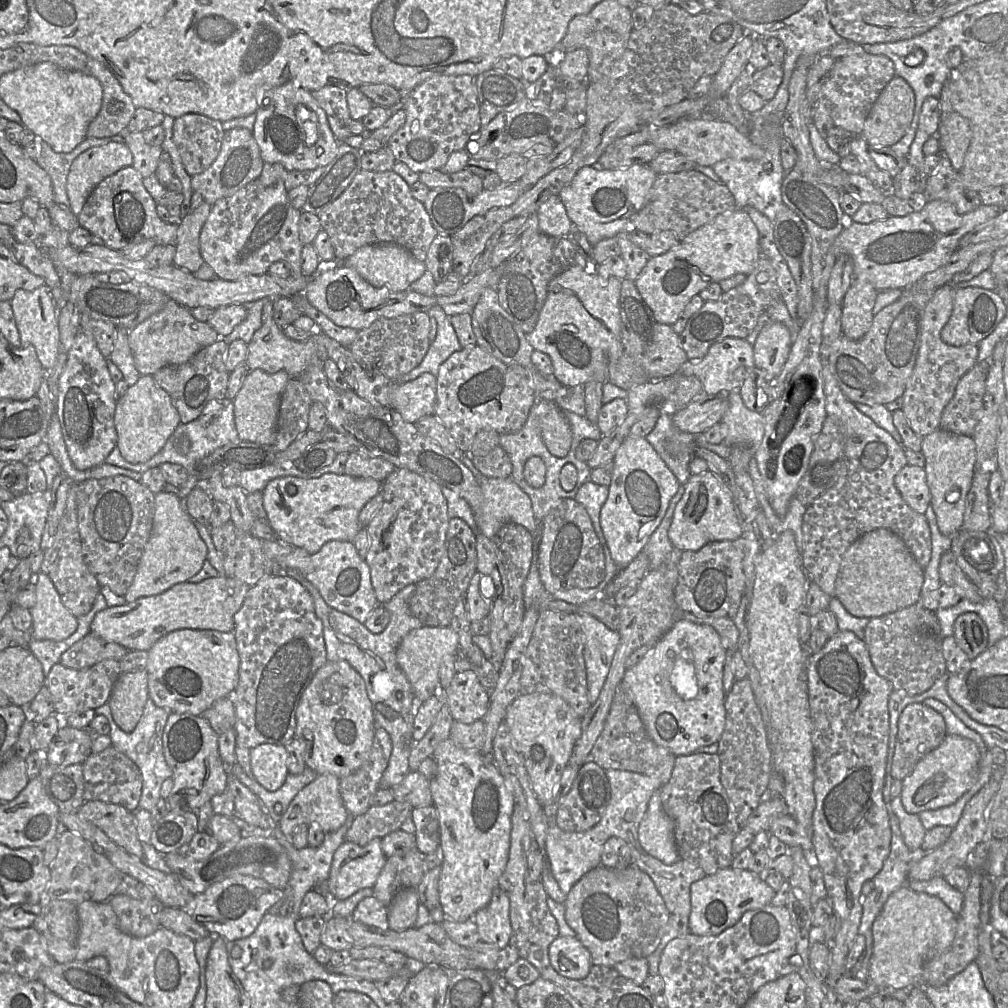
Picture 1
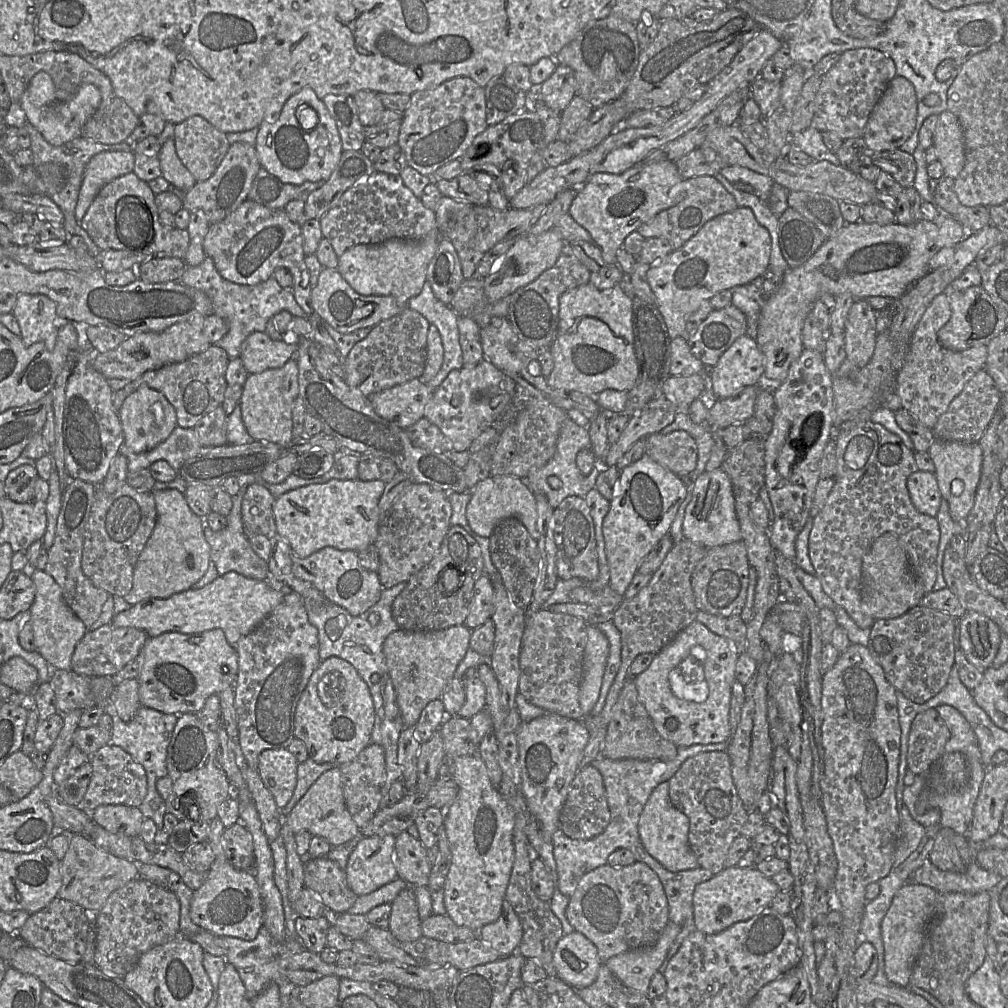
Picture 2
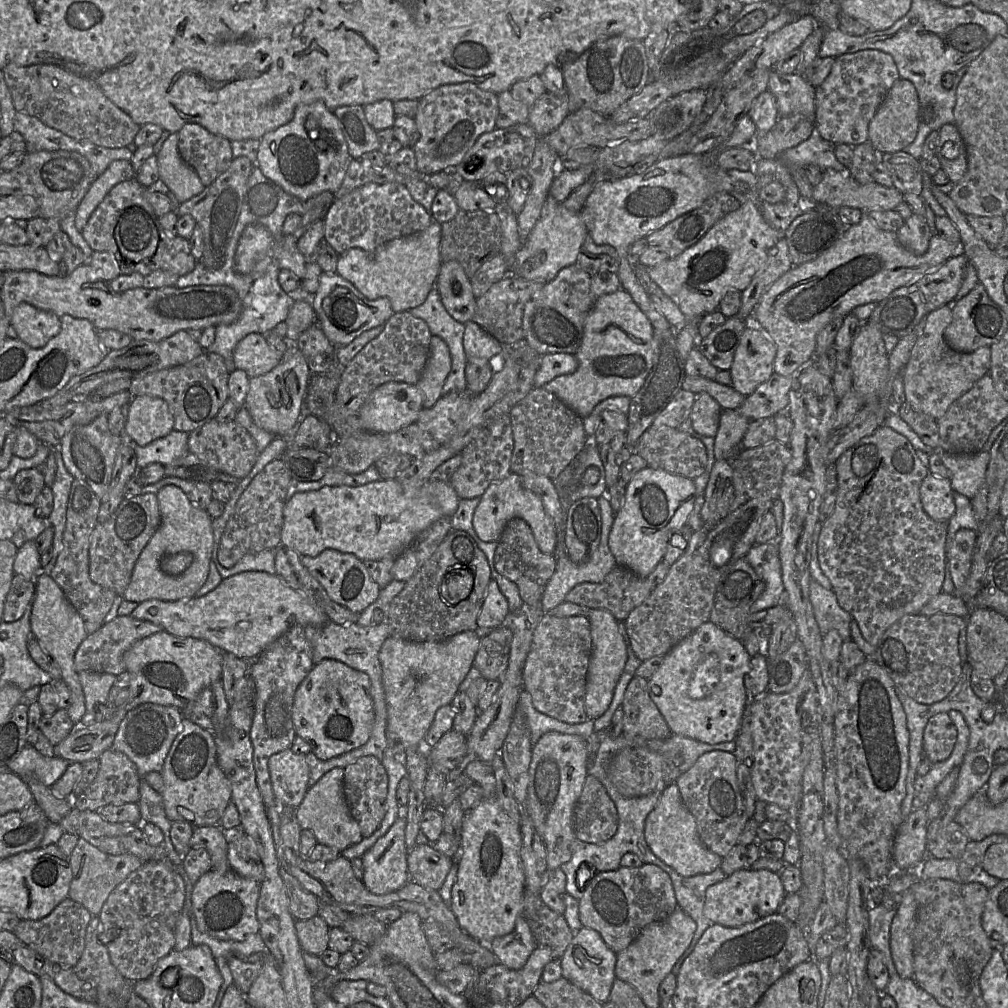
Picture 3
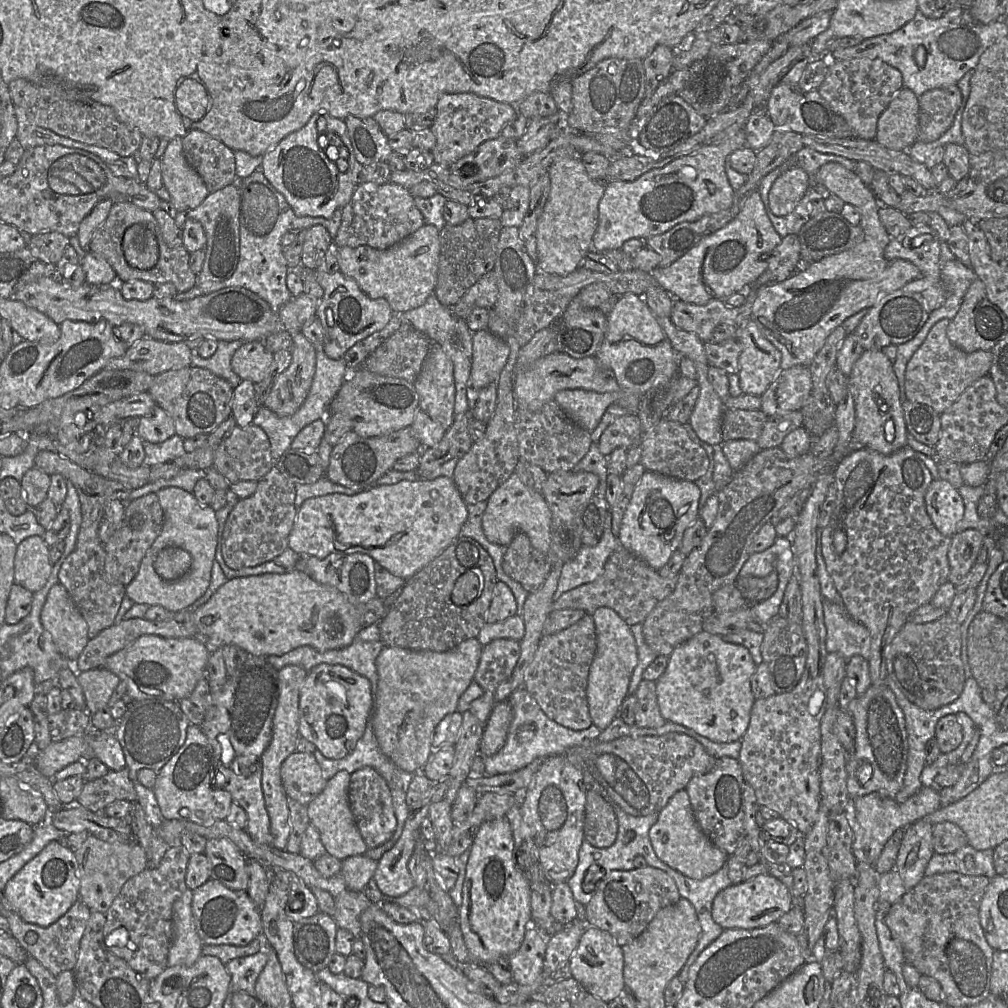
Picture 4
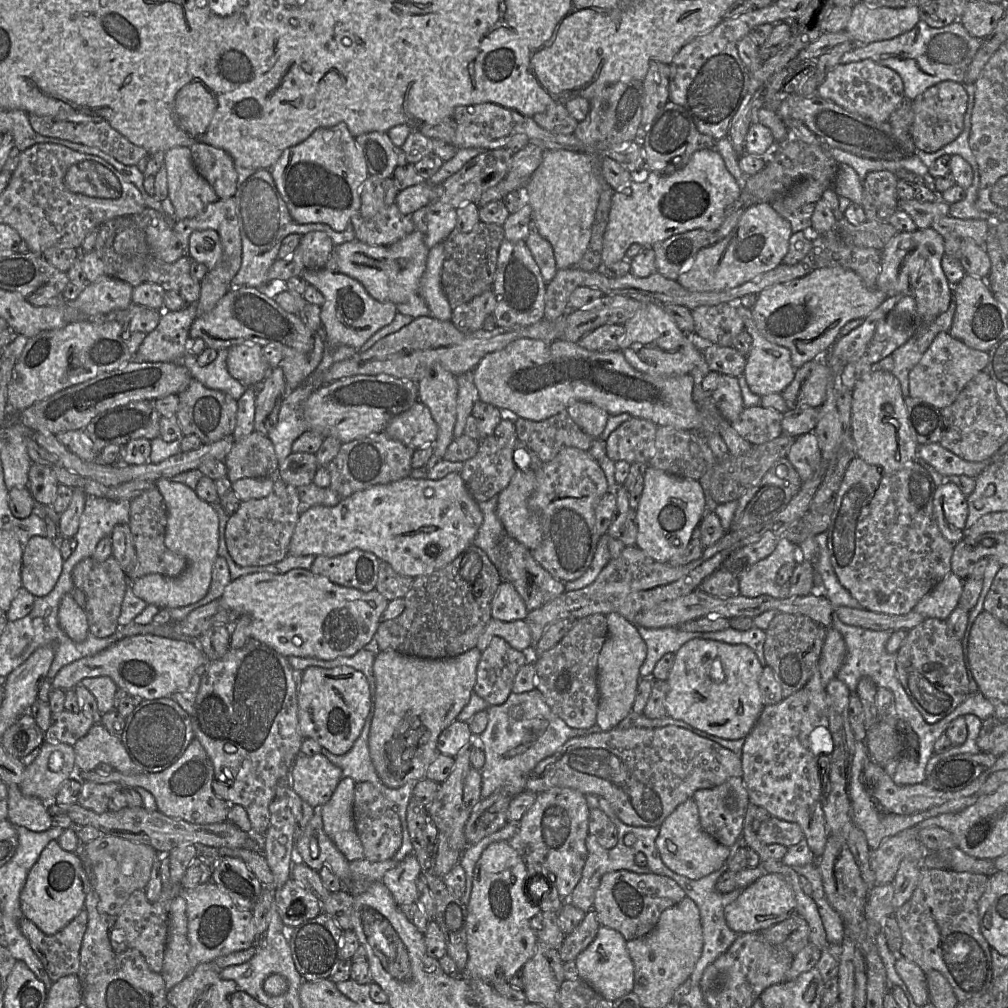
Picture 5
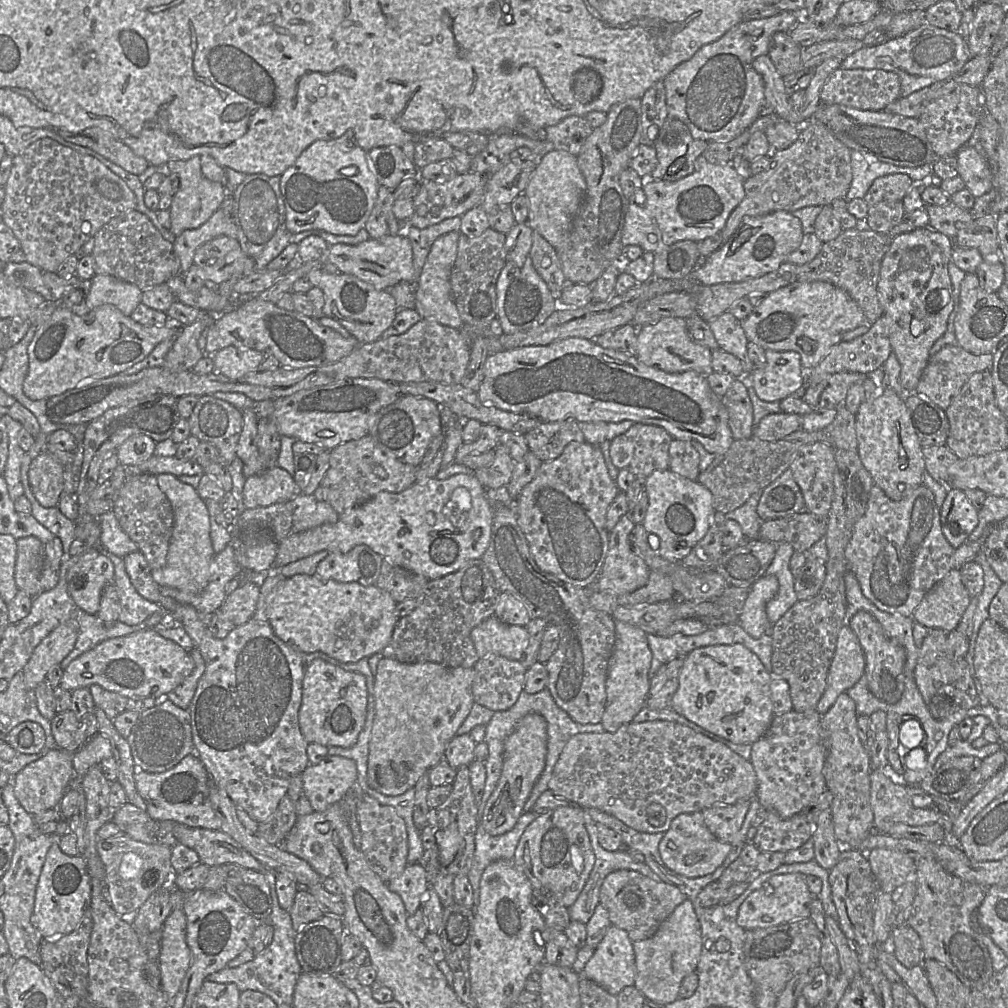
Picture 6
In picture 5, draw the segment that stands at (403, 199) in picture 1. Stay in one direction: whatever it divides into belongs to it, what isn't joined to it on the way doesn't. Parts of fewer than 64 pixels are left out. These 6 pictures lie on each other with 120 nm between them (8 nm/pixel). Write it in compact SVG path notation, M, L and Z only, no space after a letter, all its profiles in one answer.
M396 203L371 218L357 213L352 216L350 223L356 240L376 246L391 245L415 231L411 215L402 214Z

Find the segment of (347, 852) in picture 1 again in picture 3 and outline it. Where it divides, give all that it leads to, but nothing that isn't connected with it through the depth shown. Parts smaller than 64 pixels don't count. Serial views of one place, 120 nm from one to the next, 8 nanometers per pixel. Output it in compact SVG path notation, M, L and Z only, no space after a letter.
M399 807L398 818L389 830L361 857L363 867L362 883L371 893L385 895L401 889L409 882L407 869L407 848L405 830L407 808Z

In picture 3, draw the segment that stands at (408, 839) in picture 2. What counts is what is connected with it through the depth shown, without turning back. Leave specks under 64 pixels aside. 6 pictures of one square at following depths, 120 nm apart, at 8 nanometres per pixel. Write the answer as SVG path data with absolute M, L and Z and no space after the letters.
M417 844L407 854L409 881L430 890L442 887L452 865L452 859L435 850L432 844Z

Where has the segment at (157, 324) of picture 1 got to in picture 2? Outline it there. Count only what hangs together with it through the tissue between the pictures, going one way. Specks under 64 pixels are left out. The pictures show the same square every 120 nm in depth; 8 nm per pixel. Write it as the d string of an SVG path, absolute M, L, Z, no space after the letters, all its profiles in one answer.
M180 322L162 332L142 332L127 337L117 348L105 353L95 353L92 365L107 380L125 379L132 382L146 371L182 362L206 351L210 346L202 330L195 329L189 322Z

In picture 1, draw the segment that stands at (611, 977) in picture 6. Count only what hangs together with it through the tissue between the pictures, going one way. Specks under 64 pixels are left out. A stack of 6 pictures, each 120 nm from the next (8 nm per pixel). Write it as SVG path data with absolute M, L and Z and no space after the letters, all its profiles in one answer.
M558 936L550 944L549 960L560 975L576 980L585 978L592 966L589 950L571 936Z

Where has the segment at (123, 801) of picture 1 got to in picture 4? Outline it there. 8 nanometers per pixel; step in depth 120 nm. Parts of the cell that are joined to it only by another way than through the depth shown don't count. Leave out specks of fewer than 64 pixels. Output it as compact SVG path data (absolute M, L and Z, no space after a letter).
M127 767L120 771L109 770L104 776L85 782L76 803L92 812L103 812L106 806L117 800L137 802Z

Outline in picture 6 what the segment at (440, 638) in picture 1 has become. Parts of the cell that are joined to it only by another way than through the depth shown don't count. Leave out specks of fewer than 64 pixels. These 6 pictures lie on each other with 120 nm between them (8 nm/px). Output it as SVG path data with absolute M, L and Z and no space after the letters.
M382 656L374 675L374 719L369 741L367 782L370 788L397 796L445 759L445 749L474 703L474 667L447 667L436 662L403 663Z

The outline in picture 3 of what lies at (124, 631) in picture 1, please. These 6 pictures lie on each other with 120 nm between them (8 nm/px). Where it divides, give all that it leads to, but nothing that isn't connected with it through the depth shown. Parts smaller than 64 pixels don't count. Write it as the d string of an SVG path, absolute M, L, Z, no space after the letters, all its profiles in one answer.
M245 571L222 579L215 589L200 597L177 601L146 600L139 603L130 615L157 624L174 636L206 640L222 652L243 659L255 659L267 646L294 626L323 626L331 621L306 595L288 586L278 575L263 571Z

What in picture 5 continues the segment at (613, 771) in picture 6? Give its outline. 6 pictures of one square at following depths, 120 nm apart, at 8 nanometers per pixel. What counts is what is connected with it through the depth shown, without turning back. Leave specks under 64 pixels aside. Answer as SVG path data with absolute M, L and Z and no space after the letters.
M677 727L614 728L569 739L553 755L541 760L529 773L526 790L541 793L553 787L567 787L605 798L619 819L630 826L660 827L664 820L699 789L716 787L731 777L742 777L742 760L734 752Z

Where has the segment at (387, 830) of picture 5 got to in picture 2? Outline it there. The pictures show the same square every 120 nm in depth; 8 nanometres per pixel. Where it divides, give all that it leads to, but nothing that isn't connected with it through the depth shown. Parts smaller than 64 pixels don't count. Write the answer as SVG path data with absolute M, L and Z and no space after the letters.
M370 743L353 760L337 766L341 770L345 805L357 827L362 829L380 809L382 790L386 782L384 749L378 744Z

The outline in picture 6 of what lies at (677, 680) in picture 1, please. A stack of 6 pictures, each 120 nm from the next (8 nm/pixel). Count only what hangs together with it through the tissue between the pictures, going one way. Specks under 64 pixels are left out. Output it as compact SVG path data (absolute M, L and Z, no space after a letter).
M720 644L700 647L685 656L678 675L678 688L671 700L671 709L709 732L735 744L752 745L761 738L775 716L771 699L770 674L759 657L743 644Z

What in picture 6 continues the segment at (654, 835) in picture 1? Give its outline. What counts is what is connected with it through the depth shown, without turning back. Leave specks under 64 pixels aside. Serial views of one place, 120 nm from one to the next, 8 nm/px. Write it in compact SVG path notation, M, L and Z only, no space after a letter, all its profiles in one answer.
M702 812L681 813L676 816L659 843L659 852L664 864L688 878L713 873L722 865L730 850L731 843L720 841L708 829Z

